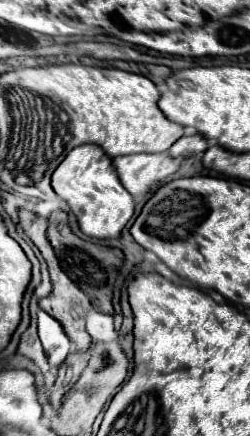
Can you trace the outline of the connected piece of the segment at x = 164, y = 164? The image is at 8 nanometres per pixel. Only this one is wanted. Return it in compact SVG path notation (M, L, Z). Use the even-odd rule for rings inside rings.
M140 153L114 157L112 165L120 177L120 183L132 197L152 193L166 177L178 171L178 161L168 153Z

